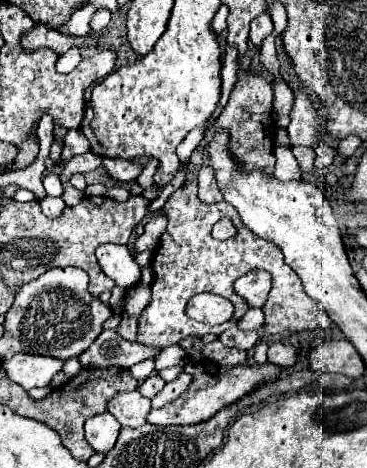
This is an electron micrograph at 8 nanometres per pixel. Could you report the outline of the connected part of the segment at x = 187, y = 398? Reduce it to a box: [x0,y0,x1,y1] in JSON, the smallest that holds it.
[148,362,284,426]

